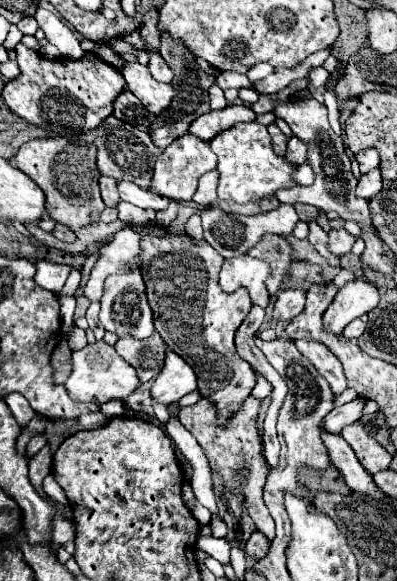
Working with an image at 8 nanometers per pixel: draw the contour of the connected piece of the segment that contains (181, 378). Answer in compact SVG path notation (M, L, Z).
M169 350L169 356L165 358L165 368L151 388L151 398L163 406L169 406L173 402L179 402L185 394L193 390L197 390L195 372L189 368L189 364L185 364L185 360L181 360L181 356Z

